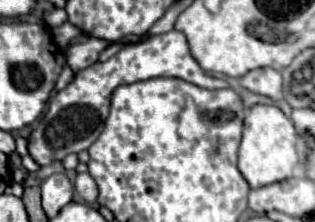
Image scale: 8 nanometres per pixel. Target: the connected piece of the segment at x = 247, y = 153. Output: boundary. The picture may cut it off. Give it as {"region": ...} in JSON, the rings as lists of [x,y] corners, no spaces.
{"region":[[[253,105],[243,123],[243,139],[239,145],[239,171],[249,185],[263,187],[275,181],[293,177],[293,169],[299,163],[297,155],[297,131],[285,113],[275,105]]]}

